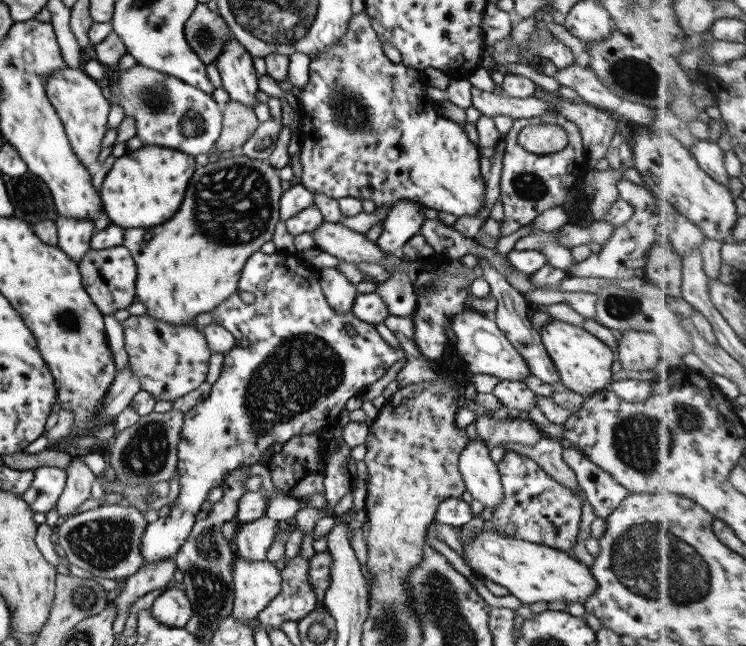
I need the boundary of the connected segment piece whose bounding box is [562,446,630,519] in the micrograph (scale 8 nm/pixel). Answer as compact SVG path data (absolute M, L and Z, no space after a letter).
M564 448L563 461L575 472L577 483L586 494L597 517L605 519L630 494L605 470L574 448Z

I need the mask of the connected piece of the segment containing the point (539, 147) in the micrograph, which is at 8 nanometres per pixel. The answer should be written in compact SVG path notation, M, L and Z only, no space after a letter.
M544 123L522 128L517 142L533 155L554 155L568 146L569 137L562 126Z

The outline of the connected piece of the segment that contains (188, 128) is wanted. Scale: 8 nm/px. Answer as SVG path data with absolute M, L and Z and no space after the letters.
M137 64L119 74L111 88L110 103L124 110L125 118L134 118L136 137L143 146L160 146L192 154L209 155L218 141L223 122L222 107L211 94L191 86L175 76L160 73Z

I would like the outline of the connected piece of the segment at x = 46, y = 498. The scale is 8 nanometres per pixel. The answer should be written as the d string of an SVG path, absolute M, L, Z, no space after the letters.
M54 466L34 469L34 479L30 487L22 493L22 498L36 512L48 512L55 508L67 481L66 471Z

